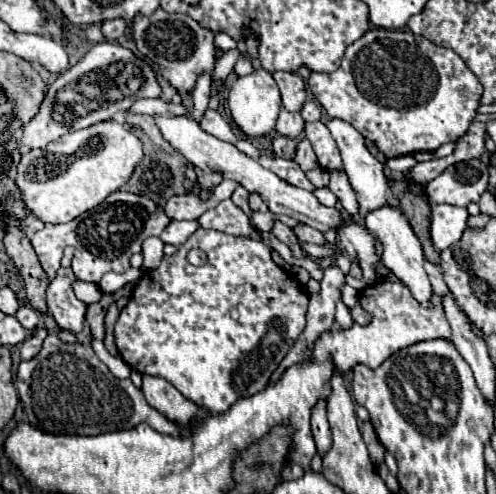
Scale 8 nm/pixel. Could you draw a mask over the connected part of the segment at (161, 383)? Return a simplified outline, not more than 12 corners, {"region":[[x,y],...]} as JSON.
{"region":[[142,375],[146,401],[174,423],[190,423],[198,405],[170,381]]}

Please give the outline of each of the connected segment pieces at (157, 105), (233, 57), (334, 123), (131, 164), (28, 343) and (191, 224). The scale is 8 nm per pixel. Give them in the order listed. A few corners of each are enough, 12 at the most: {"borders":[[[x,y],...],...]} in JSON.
{"borders":[[[138,99],[132,113],[186,115],[184,105]],[[230,49],[214,69],[212,93],[216,93],[218,81],[224,81],[234,69],[240,51]],[[342,119],[326,127],[342,153],[360,217],[384,207],[384,165]],[[100,121],[22,155],[16,183],[68,223],[128,183],[142,143]],[[38,329],[34,337],[20,347],[22,359],[32,359],[46,339],[46,329]],[[172,221],[160,235],[180,245],[198,229],[196,221]]]}

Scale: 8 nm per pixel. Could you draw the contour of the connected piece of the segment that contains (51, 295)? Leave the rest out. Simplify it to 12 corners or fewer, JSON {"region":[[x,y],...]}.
{"region":[[50,283],[48,309],[60,329],[80,333],[88,305],[70,283]]}

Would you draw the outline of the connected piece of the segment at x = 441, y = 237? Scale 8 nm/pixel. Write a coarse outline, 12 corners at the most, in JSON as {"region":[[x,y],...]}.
{"region":[[432,207],[432,241],[438,251],[456,243],[468,211]]}

